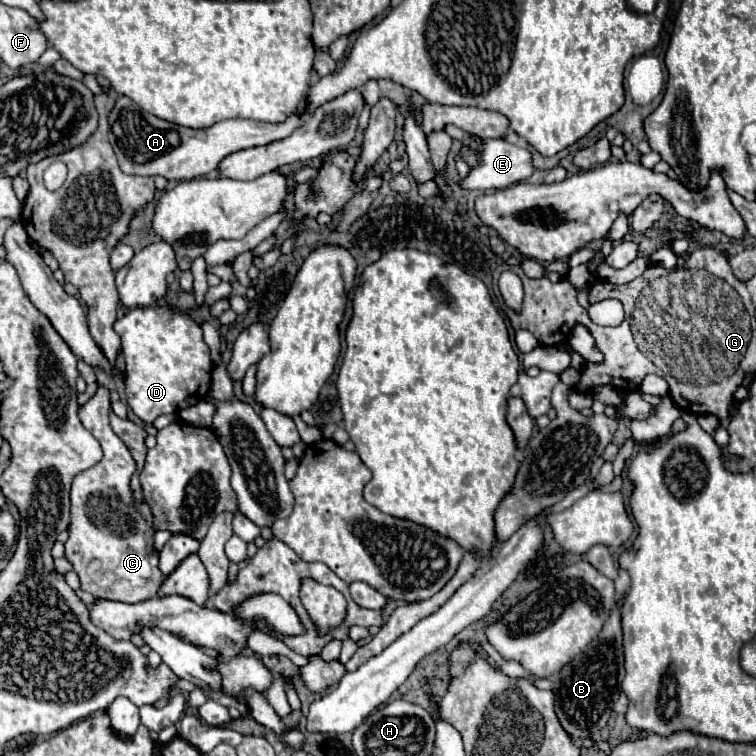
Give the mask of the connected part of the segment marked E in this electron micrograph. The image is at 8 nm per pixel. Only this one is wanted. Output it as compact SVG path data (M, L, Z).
M451 124L445 126L445 132L451 138L455 138L455 140L459 140L463 144L469 144L473 150L481 150L481 164L477 168L473 168L465 180L461 180L463 188L483 190L483 192L485 190L499 190L499 188L507 188L507 186L525 182L535 172L535 168L533 168L533 156L523 146L515 146L515 144L509 144L505 140L481 140L481 142L475 142L475 140L469 138L467 132L463 132L463 130L459 130L459 128L451 126Z

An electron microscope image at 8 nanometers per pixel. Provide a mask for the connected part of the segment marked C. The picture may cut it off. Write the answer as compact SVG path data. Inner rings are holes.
M99 386L95 396L79 408L83 426L99 440L103 448L103 460L89 470L79 472L73 480L71 524L69 540L65 542L65 558L79 576L81 590L91 592L95 598L135 604L155 598L165 582L165 574L159 568L159 552L153 548L155 516L151 514L151 506L147 502L135 502L133 490L129 486L131 474L135 472L135 460L125 442L113 432L109 424L109 410L111 400L109 388L105 386ZM99 502L105 508L103 512L99 512Z

